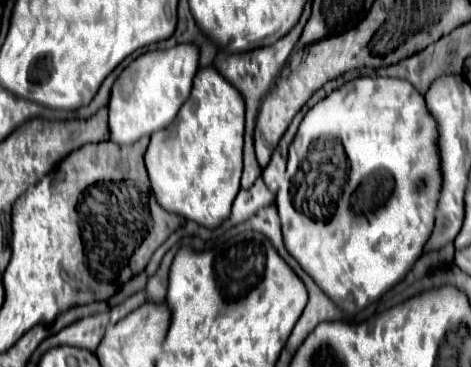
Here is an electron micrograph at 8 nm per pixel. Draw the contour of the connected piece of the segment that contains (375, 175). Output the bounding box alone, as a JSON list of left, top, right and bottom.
[276,77,440,313]

